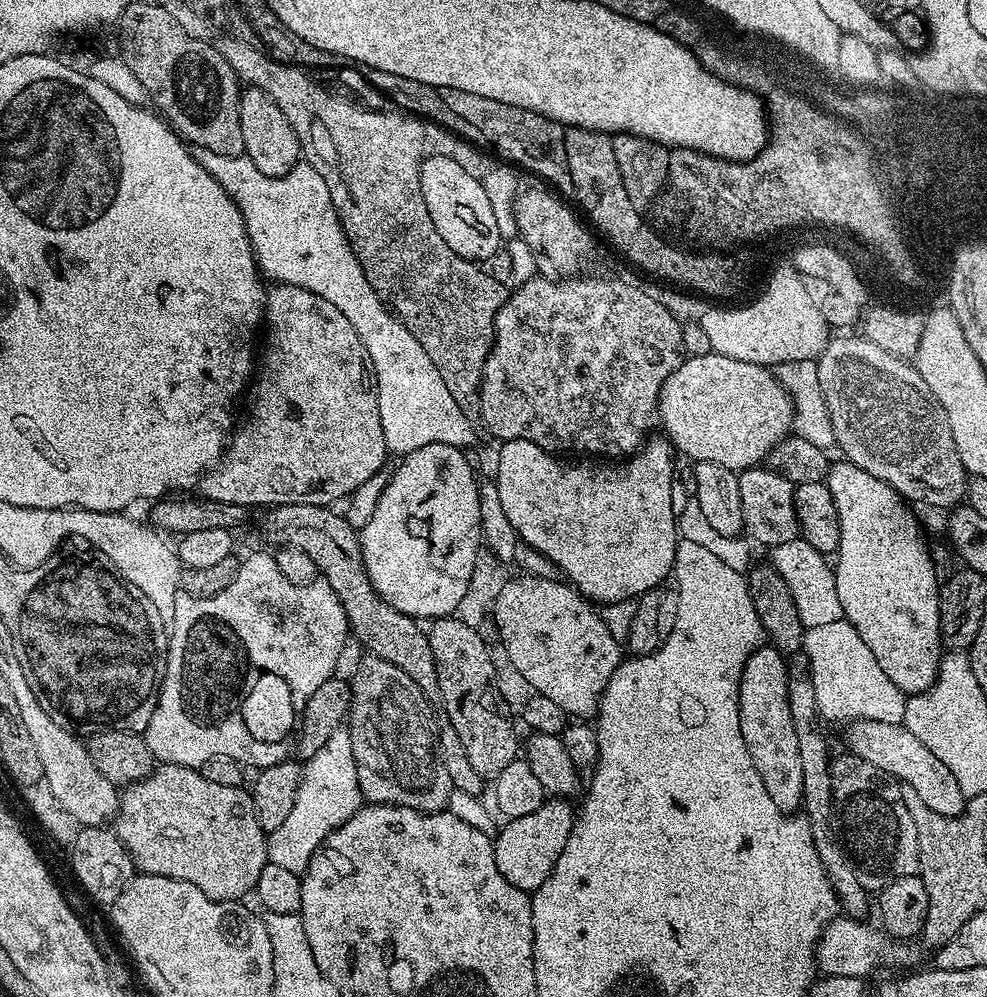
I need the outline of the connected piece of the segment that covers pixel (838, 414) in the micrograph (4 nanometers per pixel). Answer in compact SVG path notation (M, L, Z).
M832 336L827 346L820 351L816 365L818 366L818 386L822 386L822 398L826 398L826 410L830 414L830 426L834 426L835 447L844 451L841 452L843 459L862 470L866 470L866 474L874 474L874 478L889 484L901 498L908 502L917 500L918 503L929 504L932 508L951 510L965 499L970 476L969 473L965 472L962 458L954 446L954 434L950 430L950 418L946 418L946 410L942 410L938 398L934 398L934 394L926 386L926 378L922 378L920 371L909 363L905 357L890 354L890 350L882 350L882 346L878 346L874 342L862 341L860 337L843 339Z

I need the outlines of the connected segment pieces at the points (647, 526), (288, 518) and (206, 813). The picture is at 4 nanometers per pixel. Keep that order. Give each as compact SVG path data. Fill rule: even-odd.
M649 439L639 452L621 459L619 462L588 462L592 464L567 464L567 459L548 452L542 446L525 440L506 440L499 445L500 453L496 456L496 473L494 479L498 486L498 498L502 501L502 510L506 514L510 526L514 526L517 537L529 544L539 554L545 555L550 562L556 564L559 571L566 577L585 600L603 606L619 600L631 601L639 598L644 592L659 589L664 579L673 575L676 566L676 542L678 539L677 517L670 502L670 486L674 479L674 449L667 439Z
M277 504L269 507L264 516L264 536L272 546L291 546L306 550L314 558L319 575L330 582L334 594L342 602L348 615L353 637L365 644L367 651L386 662L394 662L398 670L406 670L414 682L425 690L436 688L436 663L430 650L428 633L413 617L394 610L374 590L364 573L364 559L360 553L358 532L348 524L340 512L318 504Z
M160 764L145 780L127 785L116 809L114 831L143 875L190 882L211 900L243 901L243 896L255 889L258 874L268 863L266 833L258 822L251 795L243 787L217 786L197 769L183 768L181 764Z

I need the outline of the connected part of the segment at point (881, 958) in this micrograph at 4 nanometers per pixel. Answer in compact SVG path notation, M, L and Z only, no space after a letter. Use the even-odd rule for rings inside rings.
M837 914L833 920L829 920L816 942L814 963L817 969L824 976L868 978L875 968L880 968L883 964L889 964L892 968L902 967L908 956L909 945L893 940L887 932L876 928L871 928L864 920L854 920L850 916Z

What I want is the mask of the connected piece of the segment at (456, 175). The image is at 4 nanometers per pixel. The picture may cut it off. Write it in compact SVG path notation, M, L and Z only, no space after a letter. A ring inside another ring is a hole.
M429 156L420 166L420 181L434 230L442 234L454 254L473 262L488 262L501 251L502 239L494 218L492 198L479 179L466 173L450 158Z

